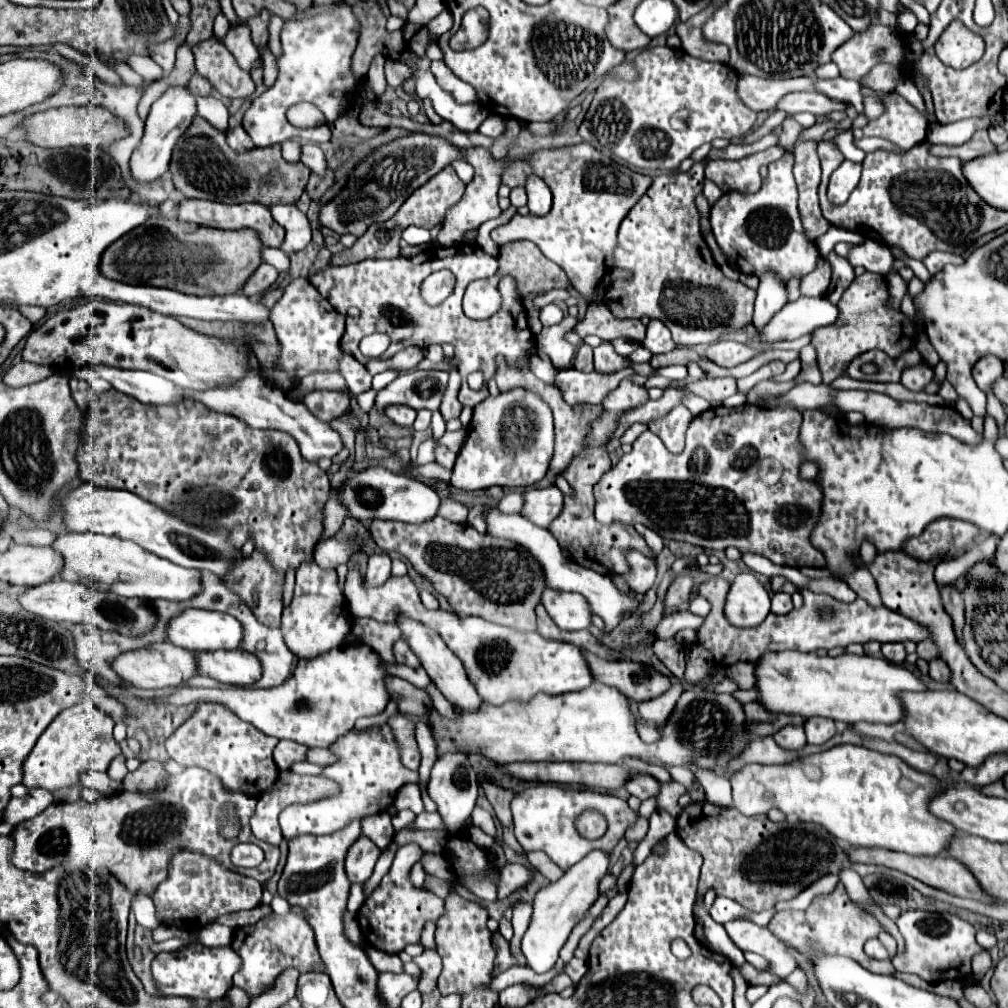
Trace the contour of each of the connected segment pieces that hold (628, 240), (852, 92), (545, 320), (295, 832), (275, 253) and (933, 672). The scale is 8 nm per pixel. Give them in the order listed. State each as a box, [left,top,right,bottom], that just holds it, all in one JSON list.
[[605,162,755,346],[815,78,863,112],[539,304,563,326],[279,724,419,838],[263,248,289,272],[929,660,949,682]]

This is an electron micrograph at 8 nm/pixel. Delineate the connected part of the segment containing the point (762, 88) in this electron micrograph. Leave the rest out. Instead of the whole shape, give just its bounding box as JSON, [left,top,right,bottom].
[737,76,813,112]

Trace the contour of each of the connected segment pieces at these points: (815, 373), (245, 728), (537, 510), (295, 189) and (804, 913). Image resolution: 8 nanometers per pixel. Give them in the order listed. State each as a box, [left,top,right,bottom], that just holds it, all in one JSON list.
[[793,346,821,384],[165,702,279,796],[521,486,563,528],[169,118,309,204],[767,882,893,974]]

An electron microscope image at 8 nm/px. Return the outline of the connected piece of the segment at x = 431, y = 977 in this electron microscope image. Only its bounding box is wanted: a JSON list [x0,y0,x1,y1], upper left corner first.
[413,948,441,992]

